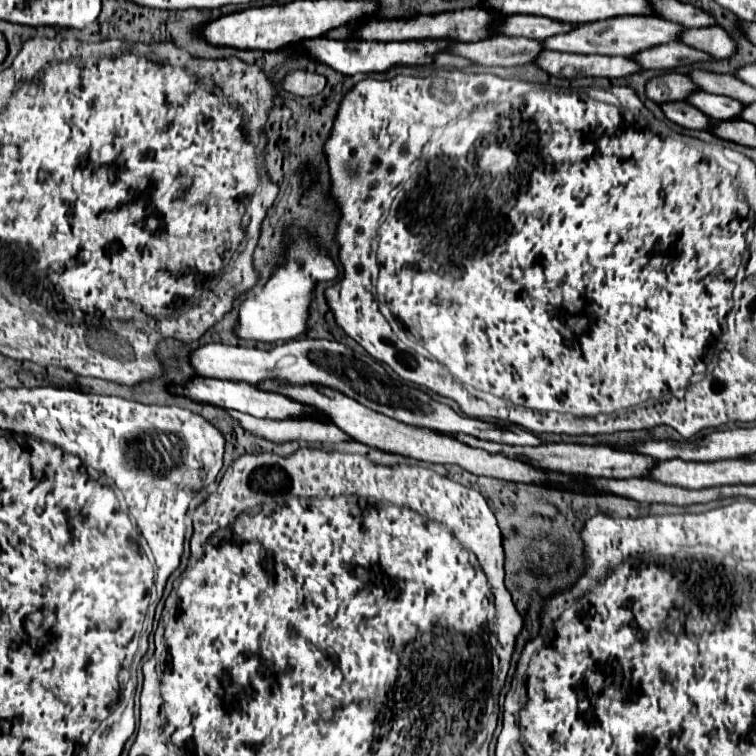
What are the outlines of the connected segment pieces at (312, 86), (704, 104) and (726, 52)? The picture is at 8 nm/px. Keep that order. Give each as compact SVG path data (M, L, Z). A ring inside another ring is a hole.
M293 70L287 72L285 78L281 80L281 88L293 96L315 96L325 88L325 78L315 72L305 72L305 70Z
M703 90L689 96L689 104L693 104L695 108L699 108L701 112L705 112L709 118L713 118L717 122L719 120L737 120L737 118L741 118L741 112L743 112L743 104L739 100L709 94Z
M721 26L697 28L697 30L693 28L693 30L685 32L685 40L681 40L681 42L685 42L687 46L693 46L697 50L709 52L717 60L731 58L735 54L735 50L737 50L735 40Z

